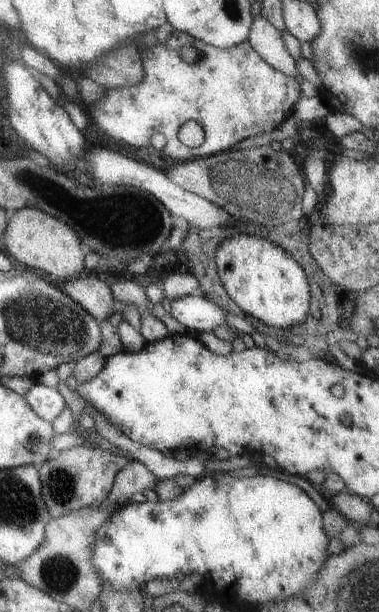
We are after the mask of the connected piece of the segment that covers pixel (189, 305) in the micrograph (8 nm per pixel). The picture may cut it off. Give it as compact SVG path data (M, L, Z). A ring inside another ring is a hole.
M190 294L170 300L170 317L184 326L186 331L194 330L198 334L212 331L214 327L226 327L226 315L210 299Z

